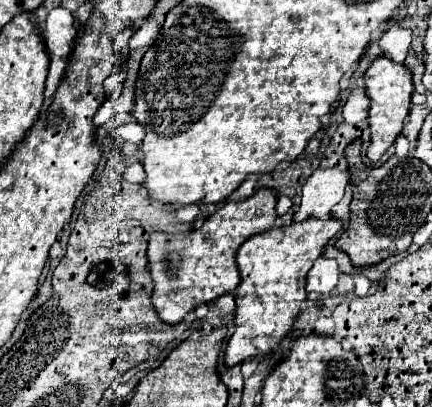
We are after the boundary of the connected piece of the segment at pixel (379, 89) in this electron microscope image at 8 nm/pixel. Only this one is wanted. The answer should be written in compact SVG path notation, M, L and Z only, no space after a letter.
M385 57L375 59L369 69L363 75L365 79L365 93L371 101L369 107L369 127L371 127L371 145L367 149L367 157L371 163L377 163L383 153L393 145L397 135L403 129L405 117L411 109L411 95L413 95L413 81L411 81L411 71L405 65L397 65Z

